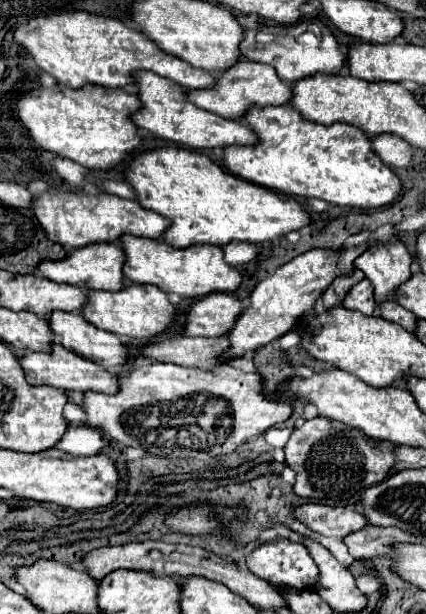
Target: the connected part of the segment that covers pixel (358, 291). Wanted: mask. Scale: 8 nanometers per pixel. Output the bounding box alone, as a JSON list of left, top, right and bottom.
[343,278,375,316]

